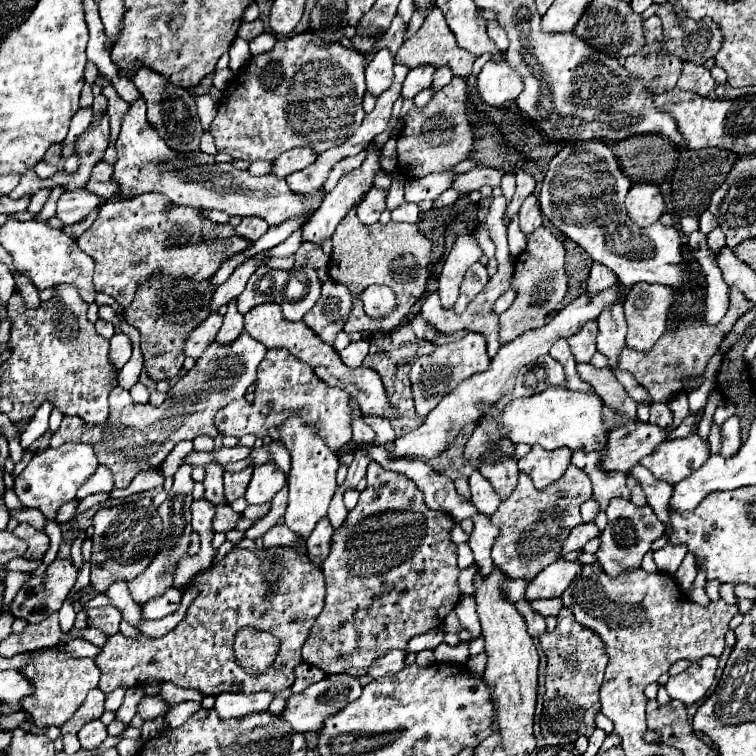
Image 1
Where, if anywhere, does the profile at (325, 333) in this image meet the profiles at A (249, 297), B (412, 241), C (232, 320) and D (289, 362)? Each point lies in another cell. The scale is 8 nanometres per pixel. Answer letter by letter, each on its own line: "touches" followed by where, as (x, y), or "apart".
A: touches (315, 302)
B: touches (351, 293)
C: apart
D: apart

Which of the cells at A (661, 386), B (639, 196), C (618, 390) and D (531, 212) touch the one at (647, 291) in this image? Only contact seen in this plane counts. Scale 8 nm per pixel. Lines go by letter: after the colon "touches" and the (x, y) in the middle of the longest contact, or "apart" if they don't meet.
A: touches (652, 347)
B: apart
C: apart
D: apart

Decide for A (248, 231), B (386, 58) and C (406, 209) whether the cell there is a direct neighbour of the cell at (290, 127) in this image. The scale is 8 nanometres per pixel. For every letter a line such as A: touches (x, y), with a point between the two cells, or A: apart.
A: apart
B: touches (364, 79)
C: apart

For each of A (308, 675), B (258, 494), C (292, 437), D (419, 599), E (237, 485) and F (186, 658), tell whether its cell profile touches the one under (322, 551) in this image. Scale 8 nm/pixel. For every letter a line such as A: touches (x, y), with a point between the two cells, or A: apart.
A: apart
B: apart
C: touches (315, 526)
D: touches (330, 548)
E: apart
F: touches (311, 562)

